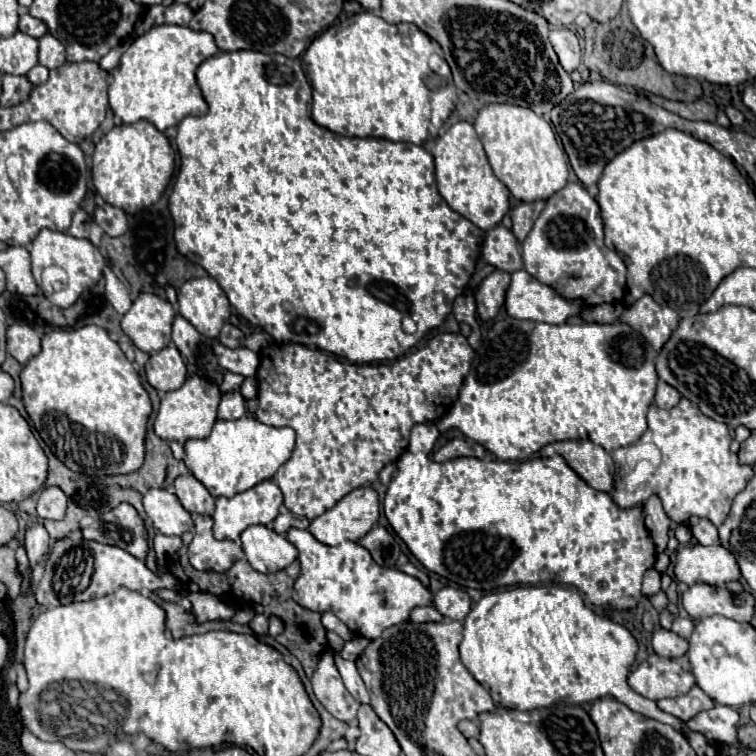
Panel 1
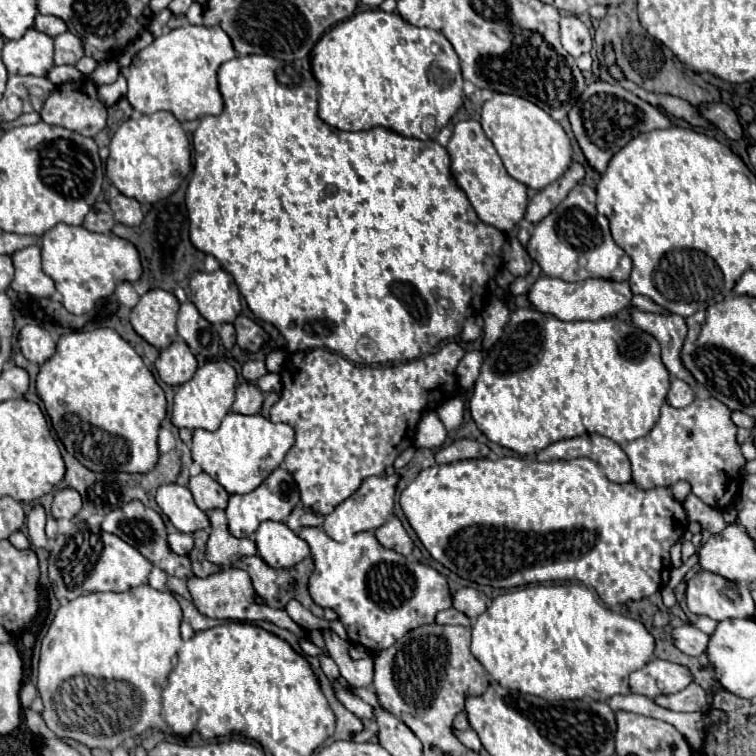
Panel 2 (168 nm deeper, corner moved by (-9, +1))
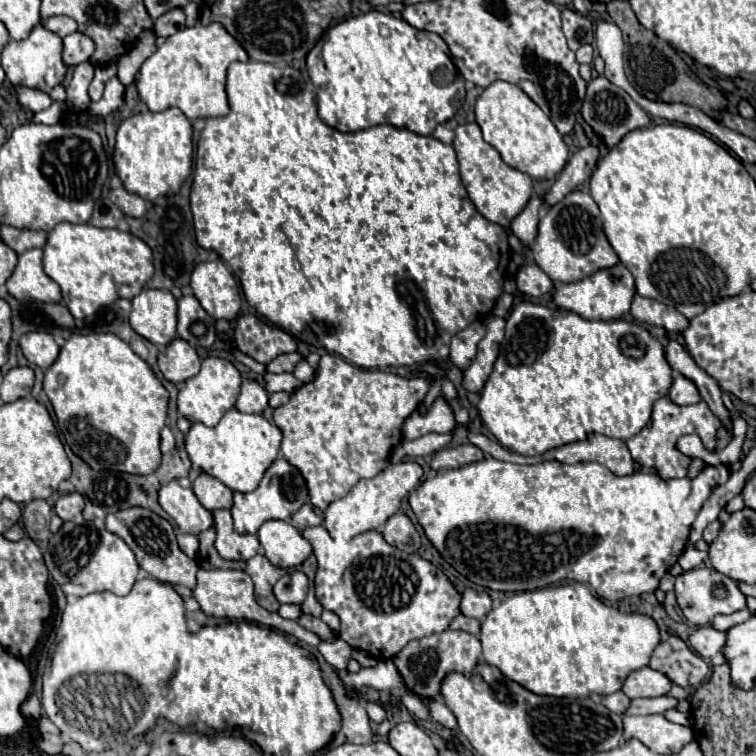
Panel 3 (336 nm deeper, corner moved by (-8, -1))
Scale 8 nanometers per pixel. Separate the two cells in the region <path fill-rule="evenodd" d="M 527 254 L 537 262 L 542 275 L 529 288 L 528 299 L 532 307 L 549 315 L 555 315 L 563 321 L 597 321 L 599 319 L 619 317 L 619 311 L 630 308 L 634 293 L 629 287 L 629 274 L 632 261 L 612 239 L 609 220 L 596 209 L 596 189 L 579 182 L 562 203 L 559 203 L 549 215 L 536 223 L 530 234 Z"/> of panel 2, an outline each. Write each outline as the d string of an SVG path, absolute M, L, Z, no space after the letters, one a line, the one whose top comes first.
M579 182L562 203L536 223L530 234L527 254L537 262L542 274L563 281L583 281L601 277L612 281L628 281L632 261L612 239L609 220L596 209L596 189Z
M542 274L528 291L528 299L534 309L555 315L563 321L597 321L619 317L619 311L623 313L627 307L630 308L633 297L628 281L612 281L601 277L570 282Z

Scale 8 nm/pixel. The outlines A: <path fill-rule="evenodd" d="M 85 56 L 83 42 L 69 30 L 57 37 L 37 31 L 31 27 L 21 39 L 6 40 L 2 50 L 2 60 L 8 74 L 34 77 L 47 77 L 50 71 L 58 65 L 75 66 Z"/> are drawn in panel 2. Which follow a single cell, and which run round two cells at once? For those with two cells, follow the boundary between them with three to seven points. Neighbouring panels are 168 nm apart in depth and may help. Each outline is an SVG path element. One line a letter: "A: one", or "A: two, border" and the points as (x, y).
A: two, border (54, 38), (53, 61), (56, 65)

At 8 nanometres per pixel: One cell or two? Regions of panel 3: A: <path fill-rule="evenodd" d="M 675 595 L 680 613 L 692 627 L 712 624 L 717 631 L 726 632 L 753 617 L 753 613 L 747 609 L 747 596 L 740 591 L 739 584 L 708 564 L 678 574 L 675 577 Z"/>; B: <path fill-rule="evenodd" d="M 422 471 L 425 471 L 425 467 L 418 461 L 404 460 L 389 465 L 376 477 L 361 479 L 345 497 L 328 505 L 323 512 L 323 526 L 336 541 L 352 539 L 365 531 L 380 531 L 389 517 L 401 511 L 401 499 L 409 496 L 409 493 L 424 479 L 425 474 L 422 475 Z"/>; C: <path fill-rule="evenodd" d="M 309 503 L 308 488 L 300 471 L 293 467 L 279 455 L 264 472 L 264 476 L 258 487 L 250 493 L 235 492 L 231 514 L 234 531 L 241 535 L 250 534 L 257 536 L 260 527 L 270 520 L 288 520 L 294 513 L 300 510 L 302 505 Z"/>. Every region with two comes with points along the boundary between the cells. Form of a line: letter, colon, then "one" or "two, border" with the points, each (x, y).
A: two, border (746, 608), (741, 608), (729, 614), (718, 614), (710, 621), (711, 623)
B: one
C: one

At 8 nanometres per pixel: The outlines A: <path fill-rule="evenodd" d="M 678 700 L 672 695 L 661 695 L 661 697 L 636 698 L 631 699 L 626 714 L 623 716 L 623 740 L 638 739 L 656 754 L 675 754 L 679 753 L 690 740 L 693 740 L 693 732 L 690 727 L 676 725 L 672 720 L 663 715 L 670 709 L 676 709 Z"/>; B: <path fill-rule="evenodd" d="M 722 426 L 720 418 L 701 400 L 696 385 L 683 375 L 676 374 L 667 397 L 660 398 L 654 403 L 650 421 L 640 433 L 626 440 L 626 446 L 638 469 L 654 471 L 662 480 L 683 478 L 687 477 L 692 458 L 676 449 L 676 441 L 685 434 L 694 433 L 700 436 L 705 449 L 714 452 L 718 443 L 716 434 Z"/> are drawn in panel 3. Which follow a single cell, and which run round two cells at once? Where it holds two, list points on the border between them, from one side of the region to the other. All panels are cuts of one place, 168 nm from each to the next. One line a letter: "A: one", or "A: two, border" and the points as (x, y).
A: two, border (624, 714), (643, 715), (662, 714)
B: two, border (666, 397), (680, 405), (695, 403), (701, 400)

